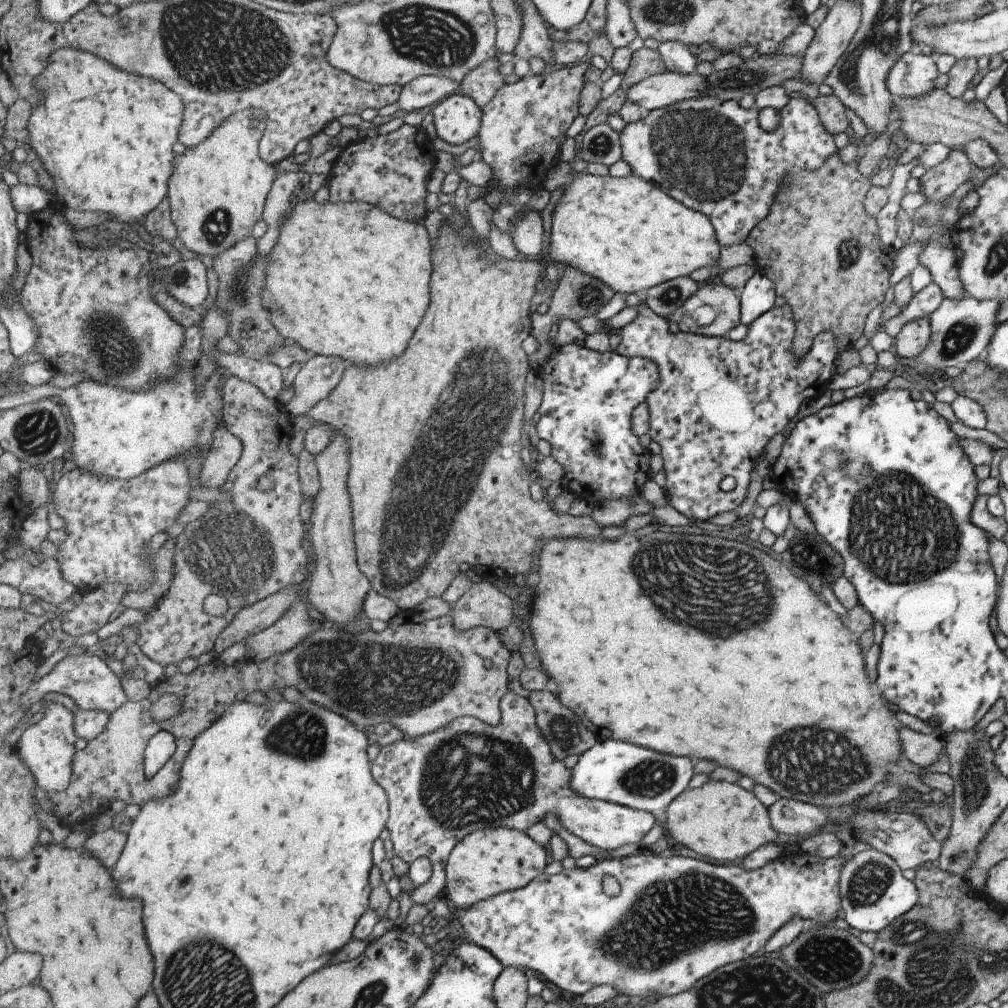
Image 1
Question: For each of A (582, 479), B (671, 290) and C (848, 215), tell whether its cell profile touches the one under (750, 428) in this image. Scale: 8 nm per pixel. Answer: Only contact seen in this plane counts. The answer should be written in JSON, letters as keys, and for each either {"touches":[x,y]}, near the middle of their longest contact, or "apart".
{"A":{"touches":[650,359]},"B":{"touches":[651,307]},"C":{"touches":[811,339]}}

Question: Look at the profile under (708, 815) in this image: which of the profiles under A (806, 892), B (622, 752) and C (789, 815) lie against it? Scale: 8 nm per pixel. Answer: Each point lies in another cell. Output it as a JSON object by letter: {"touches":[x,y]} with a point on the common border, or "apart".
{"A":{"touches":[732,861]},"B":{"touches":[674,798]},"C":{"touches":[769,821]}}

